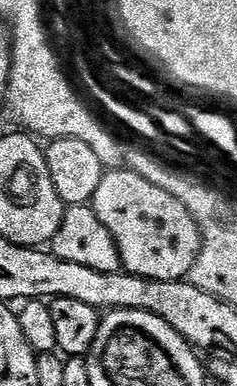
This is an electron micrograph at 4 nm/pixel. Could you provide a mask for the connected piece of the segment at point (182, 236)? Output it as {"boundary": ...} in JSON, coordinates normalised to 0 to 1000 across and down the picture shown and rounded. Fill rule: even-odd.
{"boundary":[[[523,435],[447,438],[388,518],[401,560],[485,622],[532,710],[603,715],[620,725],[793,723],[848,650],[848,593],[814,554],[722,508],[692,479],[603,466]]]}

